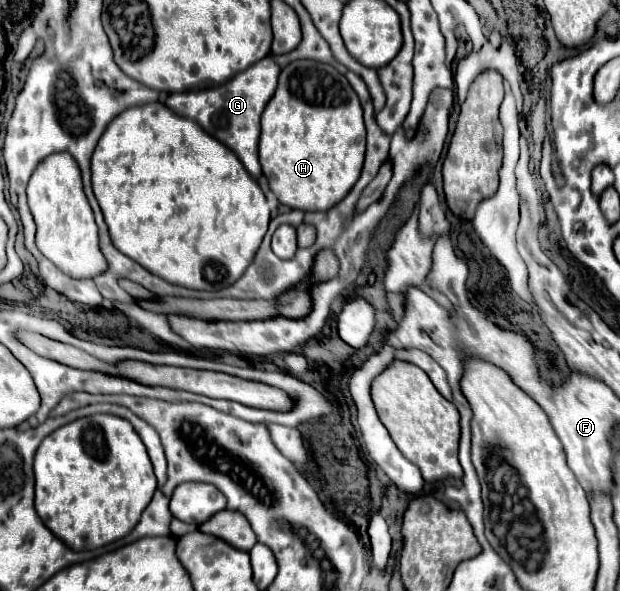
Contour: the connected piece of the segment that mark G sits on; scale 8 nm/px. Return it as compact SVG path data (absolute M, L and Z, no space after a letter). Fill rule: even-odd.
M267 56L221 86L197 90L197 92L169 94L165 104L173 112L179 112L179 116L187 116L199 122L199 126L207 134L215 136L219 142L223 142L239 156L239 160L243 162L243 166L253 178L259 178L261 164L259 164L257 148L259 148L259 134L261 134L261 114L267 102L271 100L271 96L275 94L275 88L279 84L279 72L281 66L271 56Z

